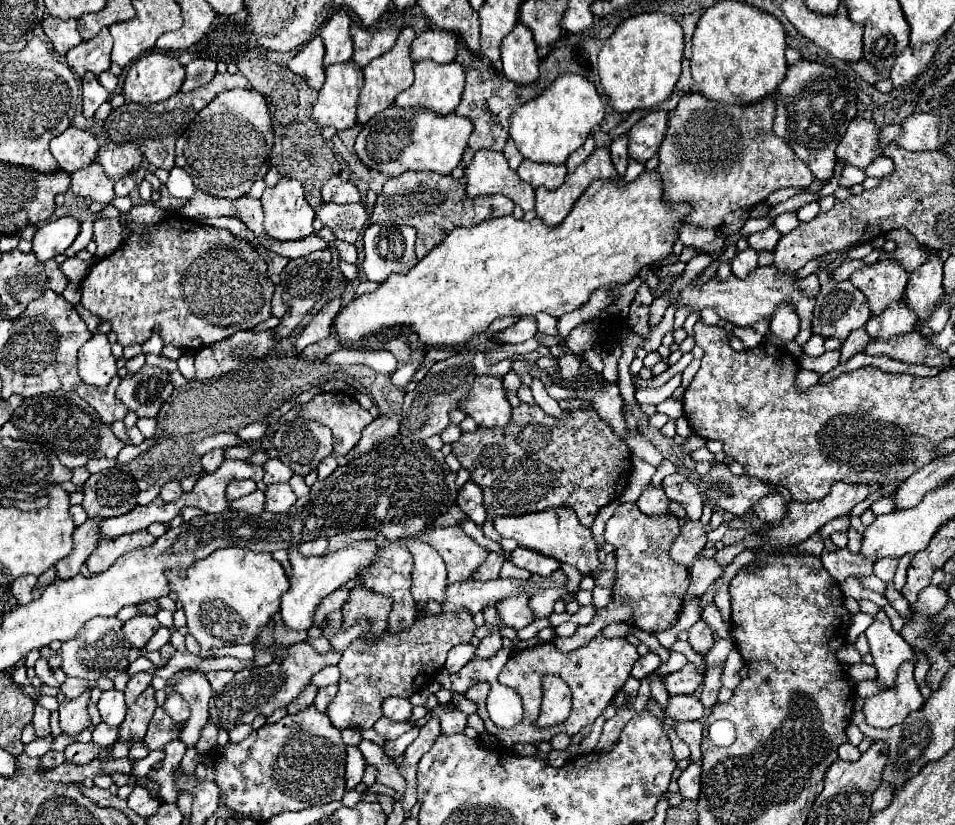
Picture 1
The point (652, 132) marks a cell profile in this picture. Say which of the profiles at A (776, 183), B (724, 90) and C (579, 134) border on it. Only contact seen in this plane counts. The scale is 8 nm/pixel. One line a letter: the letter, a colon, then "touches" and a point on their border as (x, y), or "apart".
A: touches (664, 133)
B: apart
C: apart

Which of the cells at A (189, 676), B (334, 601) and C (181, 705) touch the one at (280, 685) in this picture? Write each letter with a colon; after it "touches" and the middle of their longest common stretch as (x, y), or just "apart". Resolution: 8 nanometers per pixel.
A: touches (208, 705)
B: apart
C: apart

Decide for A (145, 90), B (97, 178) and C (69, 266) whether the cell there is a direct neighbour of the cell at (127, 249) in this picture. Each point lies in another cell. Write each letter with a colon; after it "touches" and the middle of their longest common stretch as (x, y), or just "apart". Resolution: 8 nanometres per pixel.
A: apart
B: apart
C: touches (87, 273)

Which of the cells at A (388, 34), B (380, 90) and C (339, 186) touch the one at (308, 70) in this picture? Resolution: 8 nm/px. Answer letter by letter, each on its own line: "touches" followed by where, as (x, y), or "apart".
A: apart
B: apart
C: apart

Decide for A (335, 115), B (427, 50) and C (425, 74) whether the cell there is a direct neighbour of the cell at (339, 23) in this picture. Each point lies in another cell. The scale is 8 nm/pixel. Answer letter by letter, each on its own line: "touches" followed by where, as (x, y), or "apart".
A: touches (338, 62)
B: apart
C: apart

